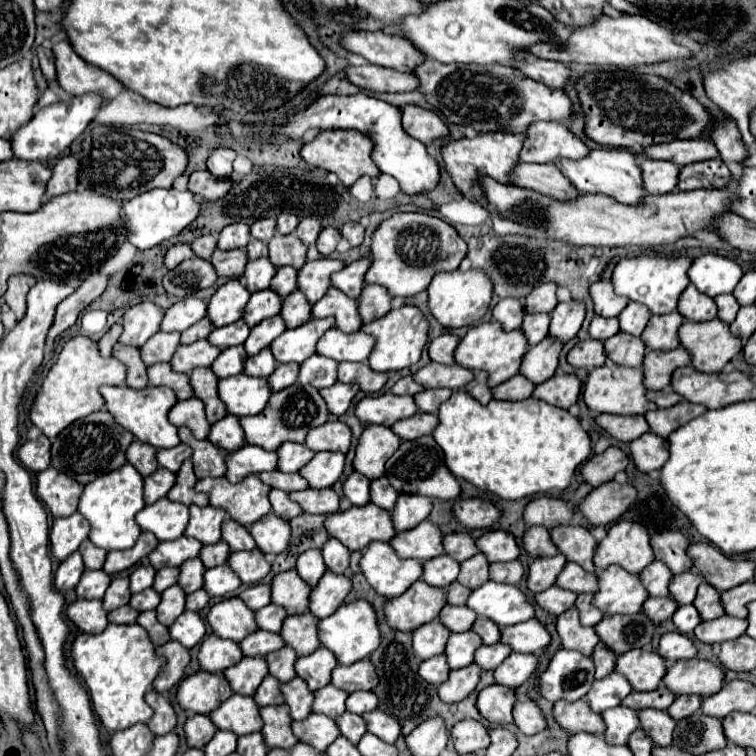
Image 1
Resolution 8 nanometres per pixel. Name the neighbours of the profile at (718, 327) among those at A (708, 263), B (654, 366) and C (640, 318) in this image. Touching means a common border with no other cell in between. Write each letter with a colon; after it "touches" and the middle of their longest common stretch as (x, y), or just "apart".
A: apart
B: touches (687, 351)
C: apart

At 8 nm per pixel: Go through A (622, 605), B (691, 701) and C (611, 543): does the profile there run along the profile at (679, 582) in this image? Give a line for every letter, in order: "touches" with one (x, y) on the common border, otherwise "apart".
A: apart
B: apart
C: apart

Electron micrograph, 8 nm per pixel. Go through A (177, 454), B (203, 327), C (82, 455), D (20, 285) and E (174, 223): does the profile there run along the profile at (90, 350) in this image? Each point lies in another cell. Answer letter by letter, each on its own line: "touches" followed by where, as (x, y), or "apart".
A: apart
B: apart
C: touches (76, 420)
D: apart
E: apart

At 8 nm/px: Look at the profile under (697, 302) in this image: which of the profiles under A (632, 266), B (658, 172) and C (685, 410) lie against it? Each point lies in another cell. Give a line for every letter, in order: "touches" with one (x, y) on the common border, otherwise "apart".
A: touches (680, 295)
B: apart
C: apart

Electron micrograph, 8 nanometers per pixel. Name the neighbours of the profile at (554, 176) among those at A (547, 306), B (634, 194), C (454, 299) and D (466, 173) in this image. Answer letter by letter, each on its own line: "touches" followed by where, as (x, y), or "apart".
A: apart
B: touches (567, 178)
C: apart
D: touches (512, 171)

